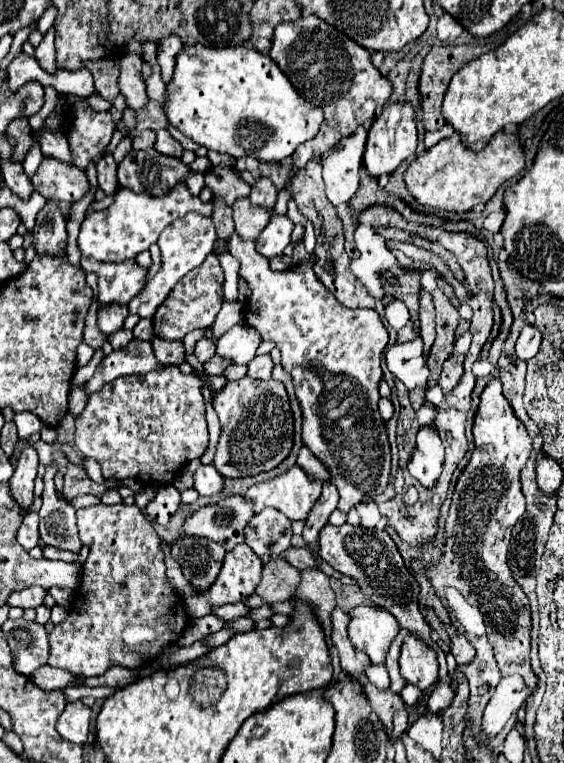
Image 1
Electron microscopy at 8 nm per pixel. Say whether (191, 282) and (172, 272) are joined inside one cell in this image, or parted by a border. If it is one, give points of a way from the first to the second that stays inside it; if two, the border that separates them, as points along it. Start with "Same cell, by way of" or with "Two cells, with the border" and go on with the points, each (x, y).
Two cells, with the border (152, 320), (154, 313), (168, 298), (176, 283), (186, 273), (201, 265), (206, 260), (206, 257), (213, 252)

